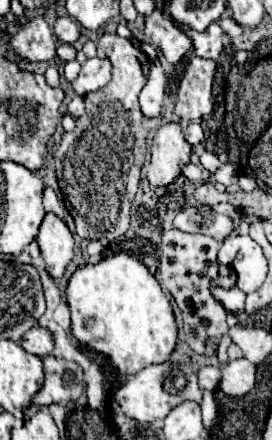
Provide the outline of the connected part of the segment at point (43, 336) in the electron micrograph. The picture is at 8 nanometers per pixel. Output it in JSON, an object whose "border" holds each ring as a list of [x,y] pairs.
{"border":[[[32,327],[30,331],[24,333],[24,337],[20,339],[20,345],[32,355],[46,357],[46,355],[50,355],[50,351],[54,347],[54,339],[52,339],[52,333],[48,329]]]}

